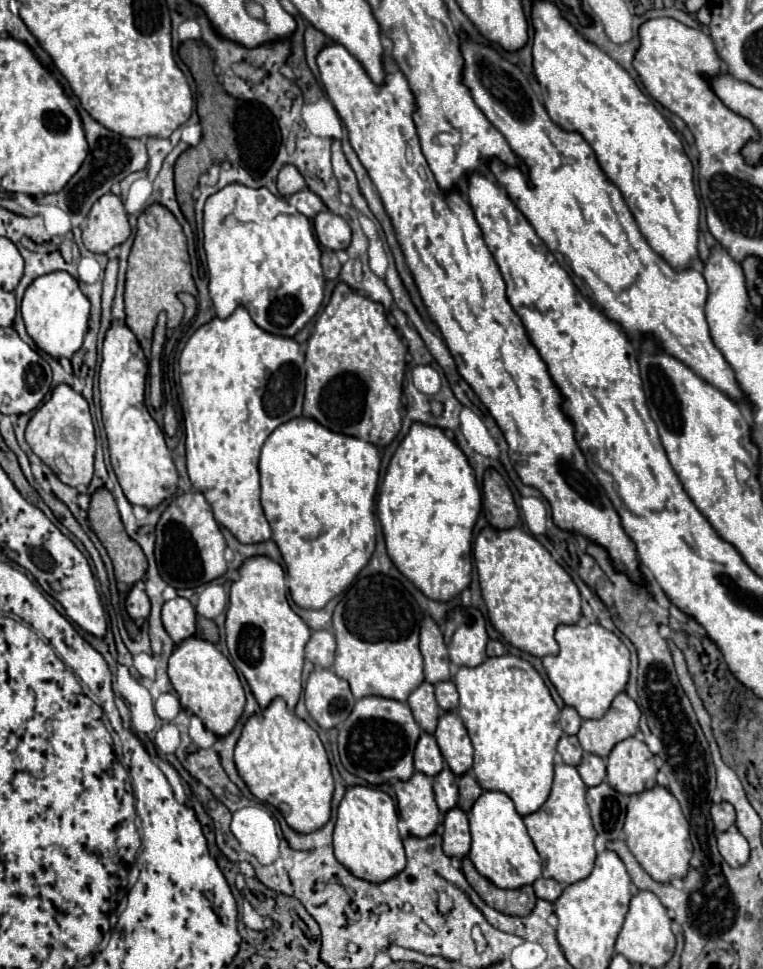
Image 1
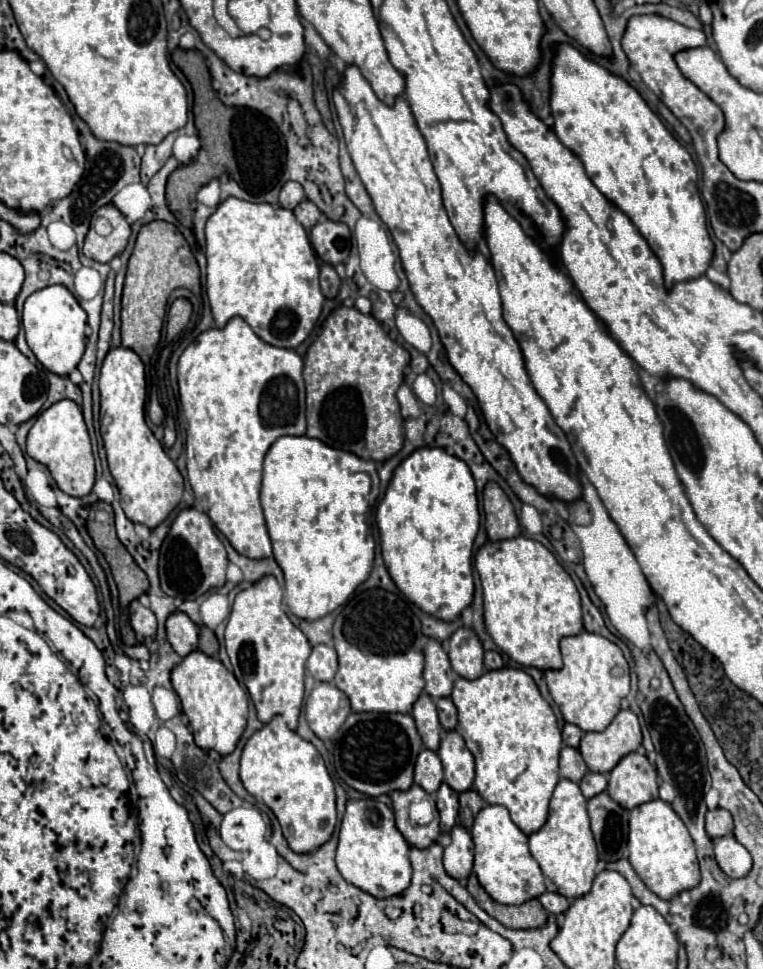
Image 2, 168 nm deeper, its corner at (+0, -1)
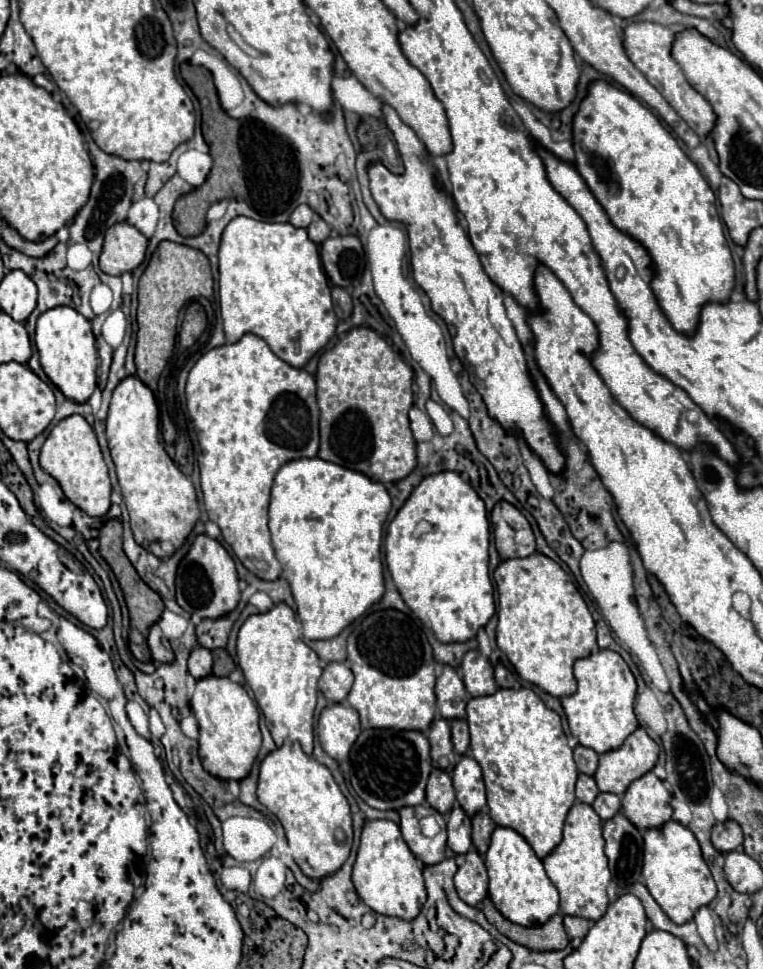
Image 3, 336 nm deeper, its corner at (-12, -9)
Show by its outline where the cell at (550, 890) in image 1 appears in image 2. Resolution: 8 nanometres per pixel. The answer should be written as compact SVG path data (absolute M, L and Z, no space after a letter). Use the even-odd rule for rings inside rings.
M544 893L540 899L542 907L548 911L548 913L554 913L556 917L560 917L568 907L570 907L570 901L558 893Z

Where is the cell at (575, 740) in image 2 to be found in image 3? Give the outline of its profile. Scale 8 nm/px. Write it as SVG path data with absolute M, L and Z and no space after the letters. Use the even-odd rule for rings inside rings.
M576 745L574 747L574 761L576 761L580 773L592 775L596 771L596 767L598 767L598 753L594 749L590 749L590 747Z

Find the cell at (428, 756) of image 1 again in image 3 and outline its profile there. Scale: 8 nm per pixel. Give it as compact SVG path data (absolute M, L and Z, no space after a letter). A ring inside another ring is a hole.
M432 769L430 779L428 779L428 787L426 787L426 801L438 811L438 813L448 813L454 803L456 803L456 795L454 795L454 787L452 787L452 779L444 769Z

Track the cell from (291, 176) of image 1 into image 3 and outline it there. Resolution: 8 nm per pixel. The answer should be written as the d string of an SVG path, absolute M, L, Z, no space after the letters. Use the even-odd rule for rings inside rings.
M298 205L292 211L292 215L290 215L290 223L294 227L308 227L310 221L312 221L312 217L314 217L314 211L308 205Z

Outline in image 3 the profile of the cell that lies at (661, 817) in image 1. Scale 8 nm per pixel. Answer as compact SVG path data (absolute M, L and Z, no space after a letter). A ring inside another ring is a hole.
M666 821L662 827L650 827L643 835L642 878L650 895L674 923L686 923L696 909L716 897L716 883L702 857L694 833L678 821Z

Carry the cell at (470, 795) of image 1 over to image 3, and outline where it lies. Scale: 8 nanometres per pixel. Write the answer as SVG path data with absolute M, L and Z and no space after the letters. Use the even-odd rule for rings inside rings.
M478 811L478 815L472 817L472 843L474 843L474 849L484 855L488 845L490 845L490 835L494 831L494 821L490 819L488 811Z

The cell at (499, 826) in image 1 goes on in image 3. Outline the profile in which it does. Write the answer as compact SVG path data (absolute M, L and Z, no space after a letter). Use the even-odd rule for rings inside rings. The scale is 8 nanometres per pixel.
M496 827L490 839L490 847L484 855L490 877L490 899L496 909L512 923L534 927L546 923L560 911L560 899L554 883L544 871L542 859L536 857L528 841L510 827Z

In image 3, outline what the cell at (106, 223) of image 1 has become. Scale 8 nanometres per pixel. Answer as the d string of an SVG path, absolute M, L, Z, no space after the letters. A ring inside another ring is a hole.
M122 221L106 231L100 269L108 275L122 275L134 271L146 257L148 239L130 223Z

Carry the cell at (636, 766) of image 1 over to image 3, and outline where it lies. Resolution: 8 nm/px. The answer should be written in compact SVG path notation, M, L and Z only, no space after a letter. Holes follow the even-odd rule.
M648 771L640 779L632 781L622 797L622 813L630 819L638 829L660 827L672 817L670 807L670 791L664 783Z

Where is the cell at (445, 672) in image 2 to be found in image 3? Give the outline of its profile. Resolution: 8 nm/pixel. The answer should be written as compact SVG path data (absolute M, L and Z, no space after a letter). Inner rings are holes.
M444 665L442 675L436 681L436 707L444 719L464 719L466 703L470 693L464 687L458 671L450 665Z

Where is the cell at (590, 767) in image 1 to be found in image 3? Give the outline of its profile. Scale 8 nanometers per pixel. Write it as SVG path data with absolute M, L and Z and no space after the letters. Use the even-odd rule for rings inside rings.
M600 793L594 803L592 803L594 811L600 815L600 819L610 819L620 811L620 797L614 793Z

